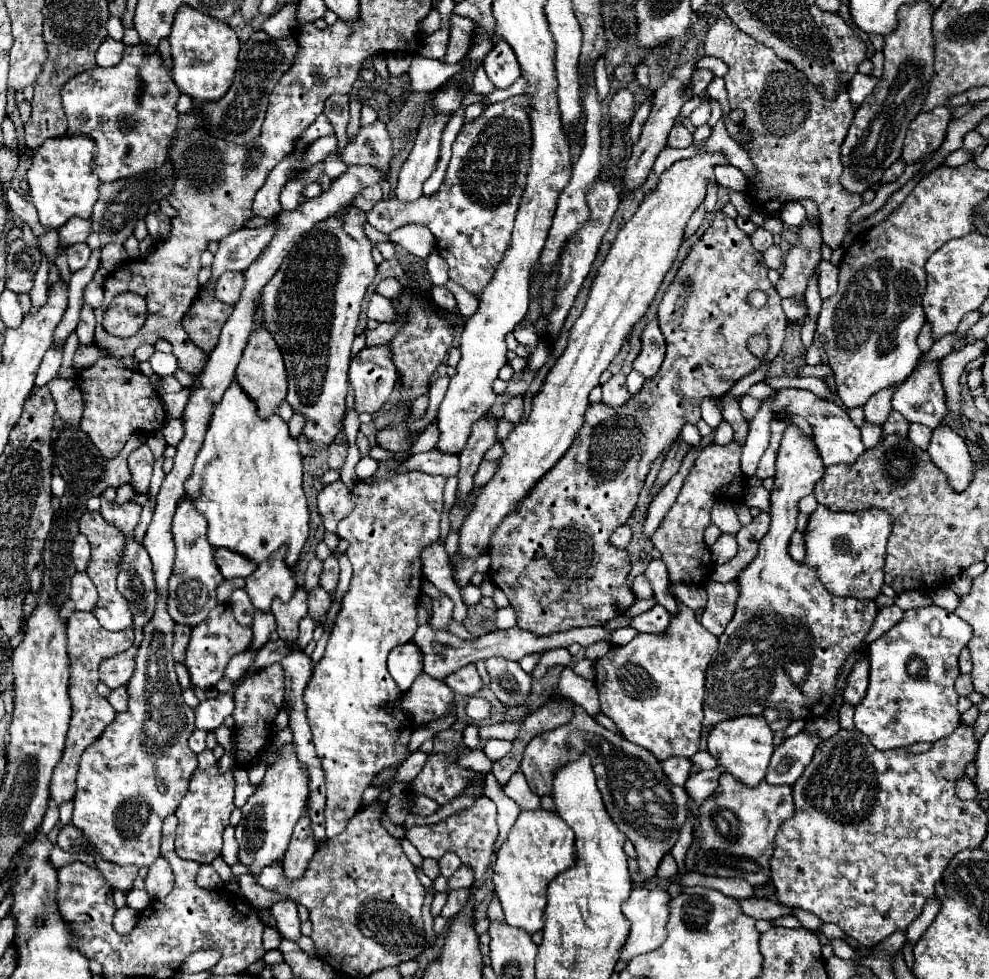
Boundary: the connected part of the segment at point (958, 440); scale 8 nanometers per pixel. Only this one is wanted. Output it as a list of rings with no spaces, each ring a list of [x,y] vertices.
[[[940,424],[932,430],[928,454],[932,462],[948,474],[950,486],[954,490],[966,490],[972,476],[972,460],[962,436],[958,436],[950,426]]]

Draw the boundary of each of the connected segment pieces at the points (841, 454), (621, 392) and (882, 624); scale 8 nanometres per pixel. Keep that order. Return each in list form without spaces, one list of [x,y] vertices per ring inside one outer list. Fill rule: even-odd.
[[[786,388],[780,390],[776,402],[774,402],[774,418],[778,416],[790,416],[790,414],[800,414],[814,424],[814,442],[818,448],[818,454],[822,458],[822,464],[828,468],[832,464],[852,464],[862,452],[866,452],[862,440],[860,440],[860,428],[852,422],[848,412],[838,406],[832,400],[822,400],[816,394],[808,390],[798,390],[798,388]]]
[[[618,372],[614,374],[604,386],[602,386],[602,400],[610,406],[622,406],[628,400],[628,388],[626,384],[626,374]]]
[[[896,604],[886,606],[886,608],[880,608],[880,612],[876,616],[876,622],[874,622],[874,628],[872,628],[870,636],[866,636],[866,644],[874,642],[882,634],[886,634],[896,622],[900,622],[900,618],[902,618],[902,610]]]

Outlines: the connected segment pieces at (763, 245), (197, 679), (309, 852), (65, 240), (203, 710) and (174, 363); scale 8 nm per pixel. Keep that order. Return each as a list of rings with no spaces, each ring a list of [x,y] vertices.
[[[758,228],[758,230],[750,236],[750,240],[752,240],[752,246],[754,246],[758,252],[764,252],[764,250],[768,250],[768,248],[772,246],[772,234],[770,234],[768,230],[764,230],[764,228]]]
[[[218,604],[210,612],[208,620],[194,626],[192,634],[190,634],[190,644],[186,650],[186,668],[192,676],[192,684],[198,688],[204,688],[204,690],[214,686],[222,678],[230,658],[238,652],[248,650],[250,644],[252,644],[252,628],[238,624],[232,614],[232,608],[228,604]]]
[[[306,804],[298,824],[294,826],[290,846],[282,860],[286,876],[290,880],[296,880],[298,876],[302,876],[302,872],[308,868],[308,862],[312,860],[314,852],[316,852],[316,840],[314,840],[312,828],[310,828],[310,816],[308,816],[308,804]]]
[[[70,218],[60,230],[60,246],[70,246],[70,244],[76,244],[76,242],[86,242],[86,238],[90,236],[92,232],[92,226],[90,226],[90,220],[84,220],[84,218]]]
[[[232,692],[220,694],[214,700],[200,702],[196,708],[196,728],[212,730],[212,728],[224,724],[224,718],[232,714],[232,708],[234,708]]]
[[[154,352],[150,356],[150,366],[156,374],[160,376],[170,376],[178,370],[178,358],[174,358],[172,354],[164,354],[164,352]]]

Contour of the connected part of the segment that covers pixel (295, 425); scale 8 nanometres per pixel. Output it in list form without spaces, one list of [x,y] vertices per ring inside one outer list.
[[[294,412],[292,420],[288,422],[290,434],[292,434],[294,438],[298,438],[302,432],[302,428],[304,428],[304,424],[306,424],[306,416],[304,416],[302,412]]]

